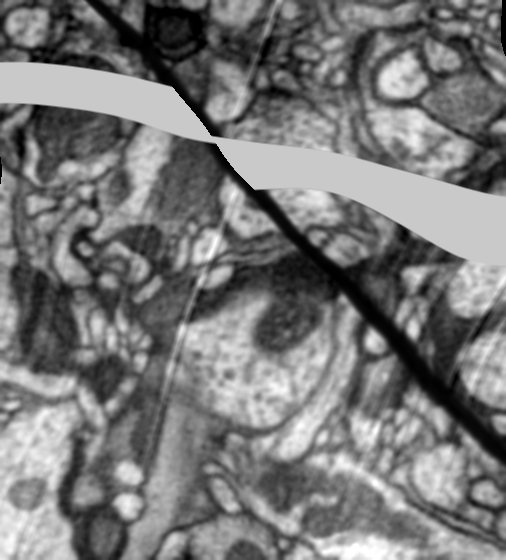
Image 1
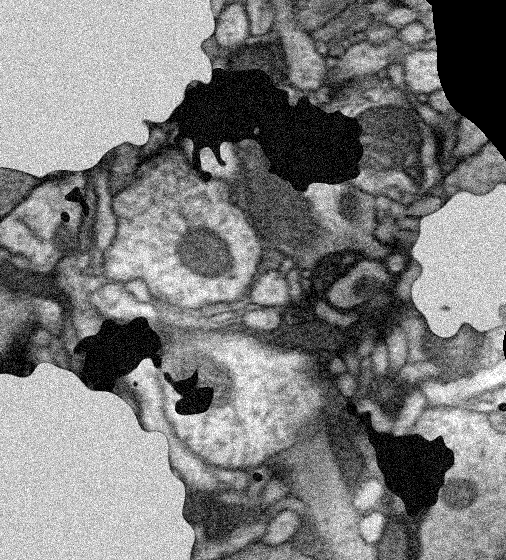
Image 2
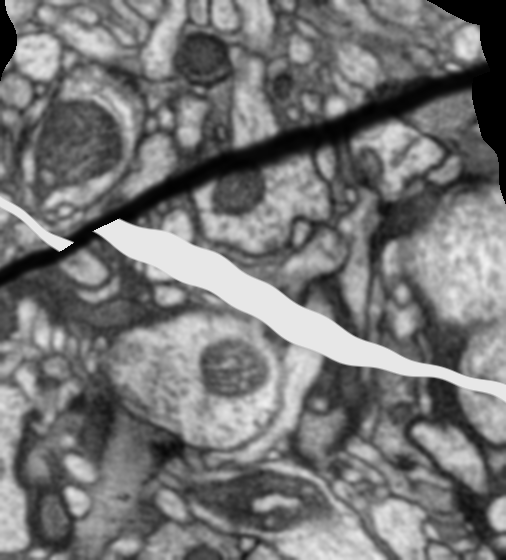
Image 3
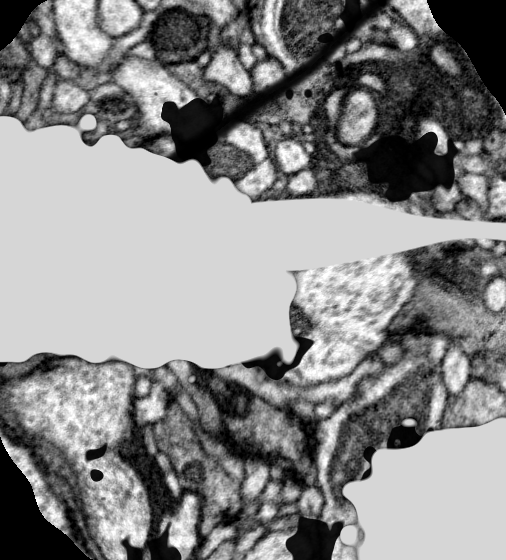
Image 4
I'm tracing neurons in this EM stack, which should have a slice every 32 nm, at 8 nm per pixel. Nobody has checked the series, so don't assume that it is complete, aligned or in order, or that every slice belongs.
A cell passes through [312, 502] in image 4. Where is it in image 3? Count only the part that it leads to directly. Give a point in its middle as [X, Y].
[342, 489]

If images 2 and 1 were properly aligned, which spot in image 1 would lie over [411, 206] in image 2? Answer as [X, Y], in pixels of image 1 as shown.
[57, 197]

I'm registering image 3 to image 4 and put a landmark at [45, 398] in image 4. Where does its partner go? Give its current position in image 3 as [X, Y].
[495, 217]

